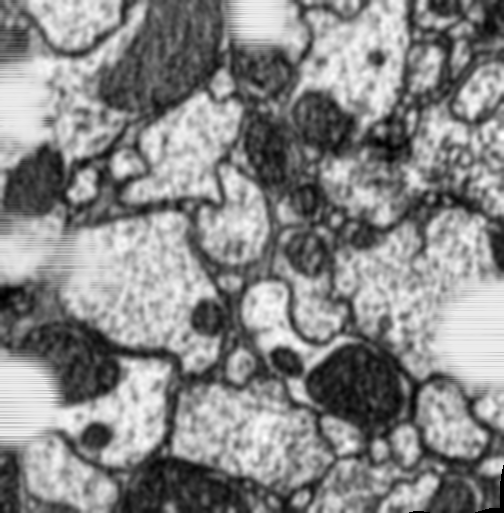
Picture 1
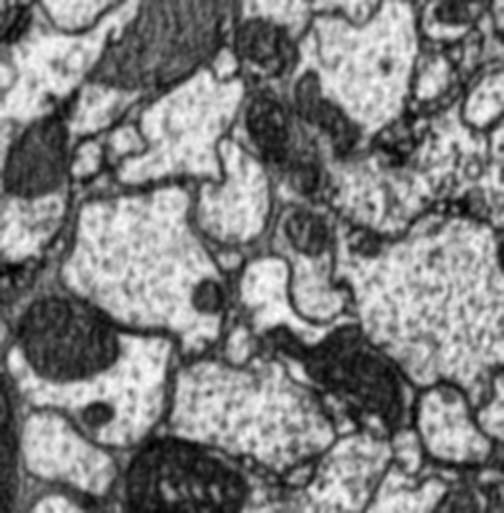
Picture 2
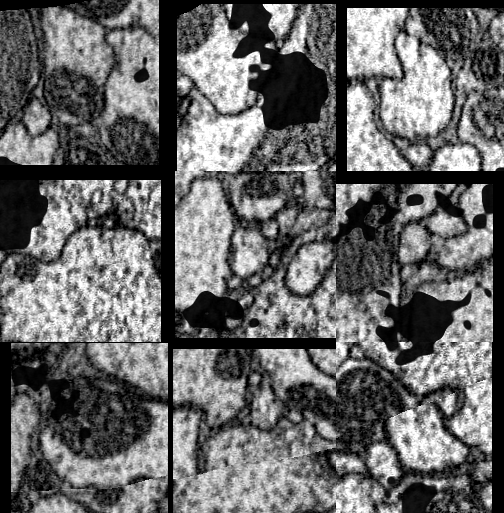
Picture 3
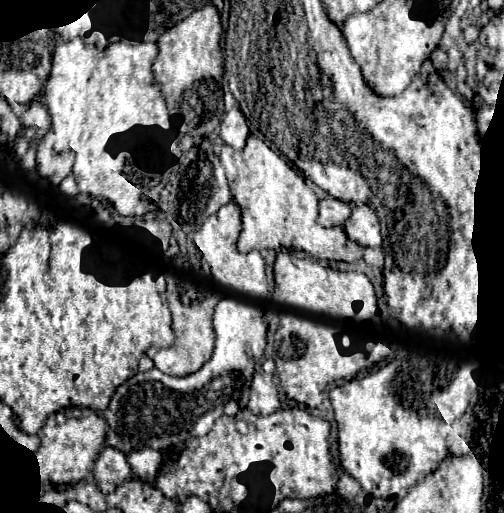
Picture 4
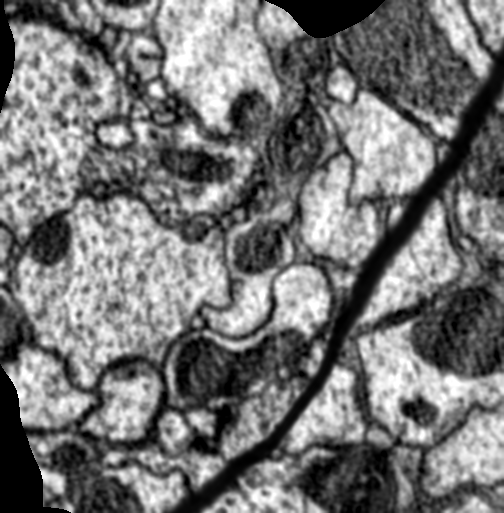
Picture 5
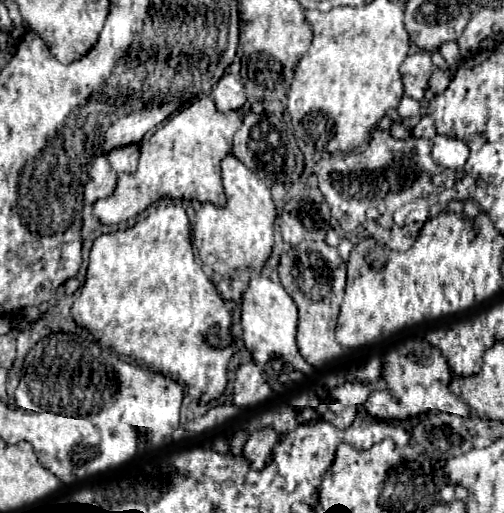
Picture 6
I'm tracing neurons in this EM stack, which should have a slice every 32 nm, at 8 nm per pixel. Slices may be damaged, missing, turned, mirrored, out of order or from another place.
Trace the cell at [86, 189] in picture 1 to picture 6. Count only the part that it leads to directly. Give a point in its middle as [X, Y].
[101, 180]

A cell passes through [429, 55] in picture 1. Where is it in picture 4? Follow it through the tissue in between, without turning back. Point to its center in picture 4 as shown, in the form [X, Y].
[55, 153]

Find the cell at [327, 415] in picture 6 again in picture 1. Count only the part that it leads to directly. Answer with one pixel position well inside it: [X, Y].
[406, 449]

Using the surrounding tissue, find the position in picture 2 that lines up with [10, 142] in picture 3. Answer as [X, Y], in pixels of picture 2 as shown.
[196, 85]

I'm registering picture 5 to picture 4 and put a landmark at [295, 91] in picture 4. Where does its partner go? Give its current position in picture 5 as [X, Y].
[409, 50]

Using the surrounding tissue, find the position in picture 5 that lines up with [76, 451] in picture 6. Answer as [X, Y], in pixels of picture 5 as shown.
[425, 411]

